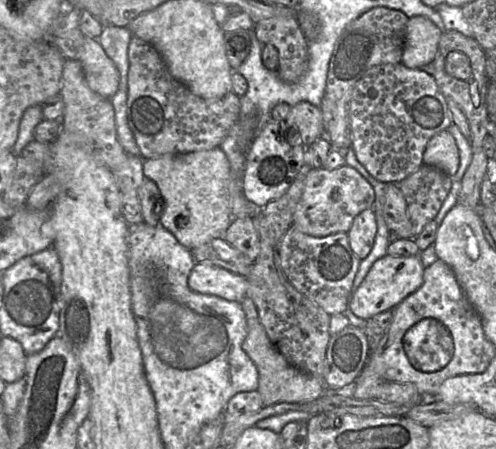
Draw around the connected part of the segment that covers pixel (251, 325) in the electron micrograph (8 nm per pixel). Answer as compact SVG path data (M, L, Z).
M245 297L240 303L246 315L248 328L242 347L258 370L257 391L262 396L264 406L276 403L306 403L319 398L327 389L322 379L292 366L267 336L253 301L249 297Z

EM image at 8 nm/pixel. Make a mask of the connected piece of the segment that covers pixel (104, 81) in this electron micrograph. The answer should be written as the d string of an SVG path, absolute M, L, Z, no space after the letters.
M84 36L78 61L89 88L106 99L112 99L119 86L119 71L97 39Z

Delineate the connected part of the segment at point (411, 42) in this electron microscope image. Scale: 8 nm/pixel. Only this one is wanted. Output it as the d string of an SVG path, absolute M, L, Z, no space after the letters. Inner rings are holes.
M427 17L408 19L402 63L410 69L420 69L432 63L438 50L442 31Z

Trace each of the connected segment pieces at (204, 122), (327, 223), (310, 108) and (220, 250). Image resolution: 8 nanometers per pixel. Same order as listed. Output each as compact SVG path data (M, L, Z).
M132 36L128 47L127 120L143 160L167 153L190 153L219 147L240 117L240 96L233 91L223 97L205 99L195 95L169 72L162 56L149 43Z
M342 165L334 170L311 168L293 215L292 226L314 237L325 237L337 232L347 233L354 218L362 211L372 208L374 199L371 184L348 165Z
M302 101L291 107L286 124L296 131L304 146L312 144L324 135L324 123L320 107Z
M214 238L191 250L196 263L212 263L230 272L248 277L254 262L230 245L224 238Z

